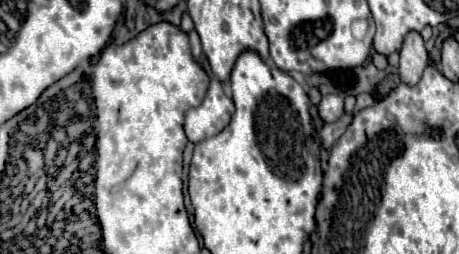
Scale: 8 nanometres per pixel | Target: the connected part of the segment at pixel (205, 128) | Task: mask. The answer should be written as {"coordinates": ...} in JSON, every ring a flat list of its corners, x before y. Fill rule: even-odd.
{"coordinates":[[211,77,203,103,197,107,191,107,185,113,187,139,191,143,199,143,207,137,213,137,215,133,221,133,229,125,233,111,235,111,235,105,229,93,215,77]]}

